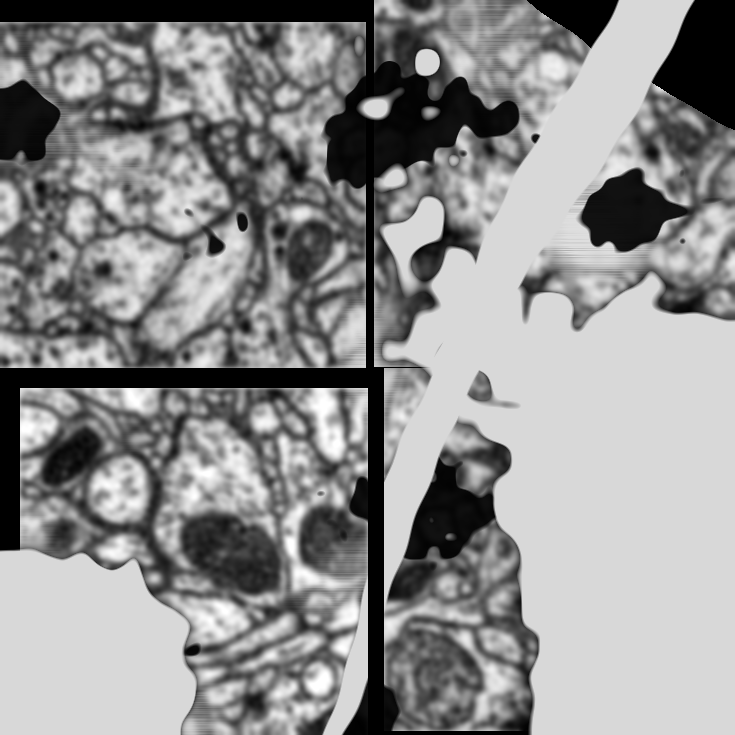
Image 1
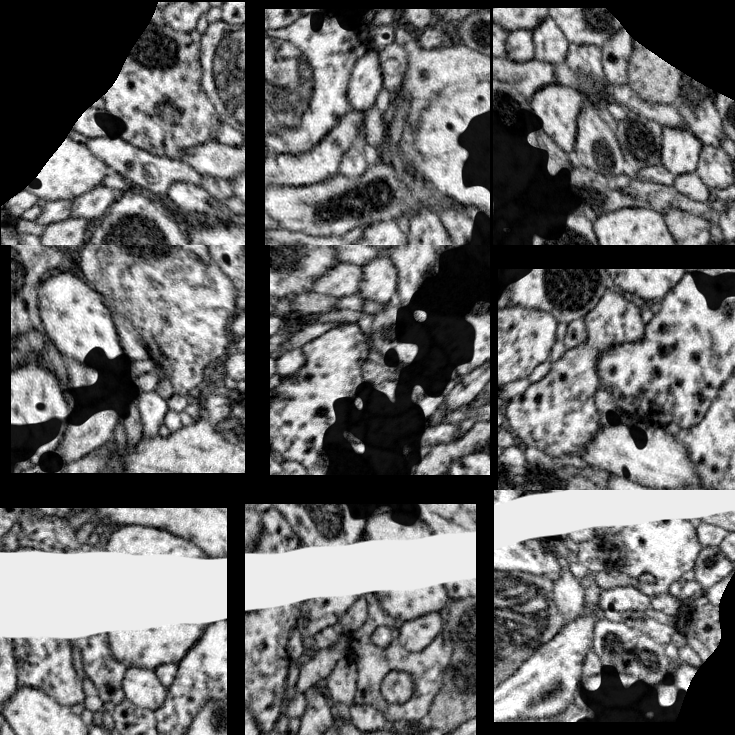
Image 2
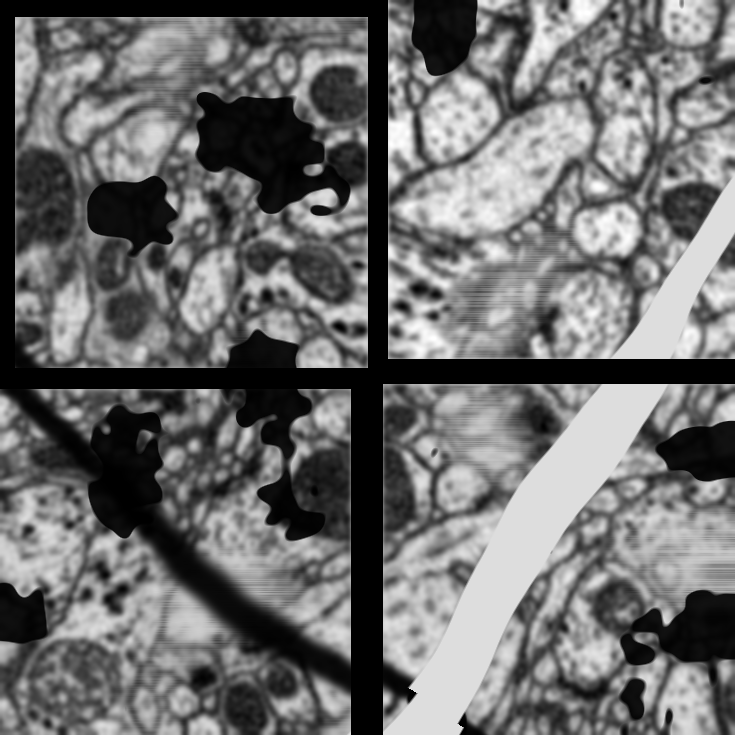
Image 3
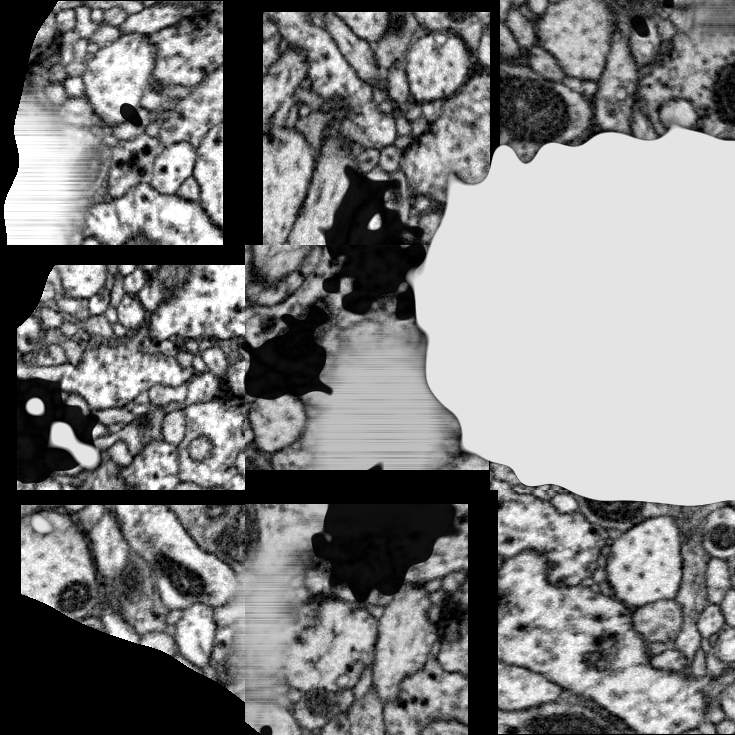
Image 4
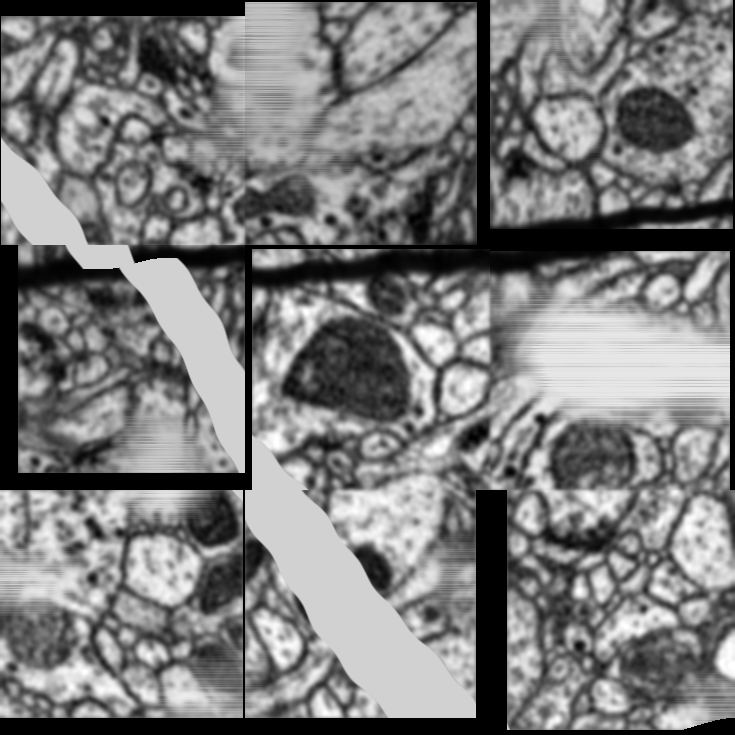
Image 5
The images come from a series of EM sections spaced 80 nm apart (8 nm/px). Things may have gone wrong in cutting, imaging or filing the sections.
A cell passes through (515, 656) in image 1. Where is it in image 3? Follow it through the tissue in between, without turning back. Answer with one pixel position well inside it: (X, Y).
(545, 671)

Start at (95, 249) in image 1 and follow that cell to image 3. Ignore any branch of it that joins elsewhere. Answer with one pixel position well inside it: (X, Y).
(461, 109)

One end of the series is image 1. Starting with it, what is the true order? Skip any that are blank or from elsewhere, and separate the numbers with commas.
1, 4, 2, 5, 3

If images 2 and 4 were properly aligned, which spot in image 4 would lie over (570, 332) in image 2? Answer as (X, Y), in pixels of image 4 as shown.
(564, 502)

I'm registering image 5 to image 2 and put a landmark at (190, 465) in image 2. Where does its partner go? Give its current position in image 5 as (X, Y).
(420, 90)

